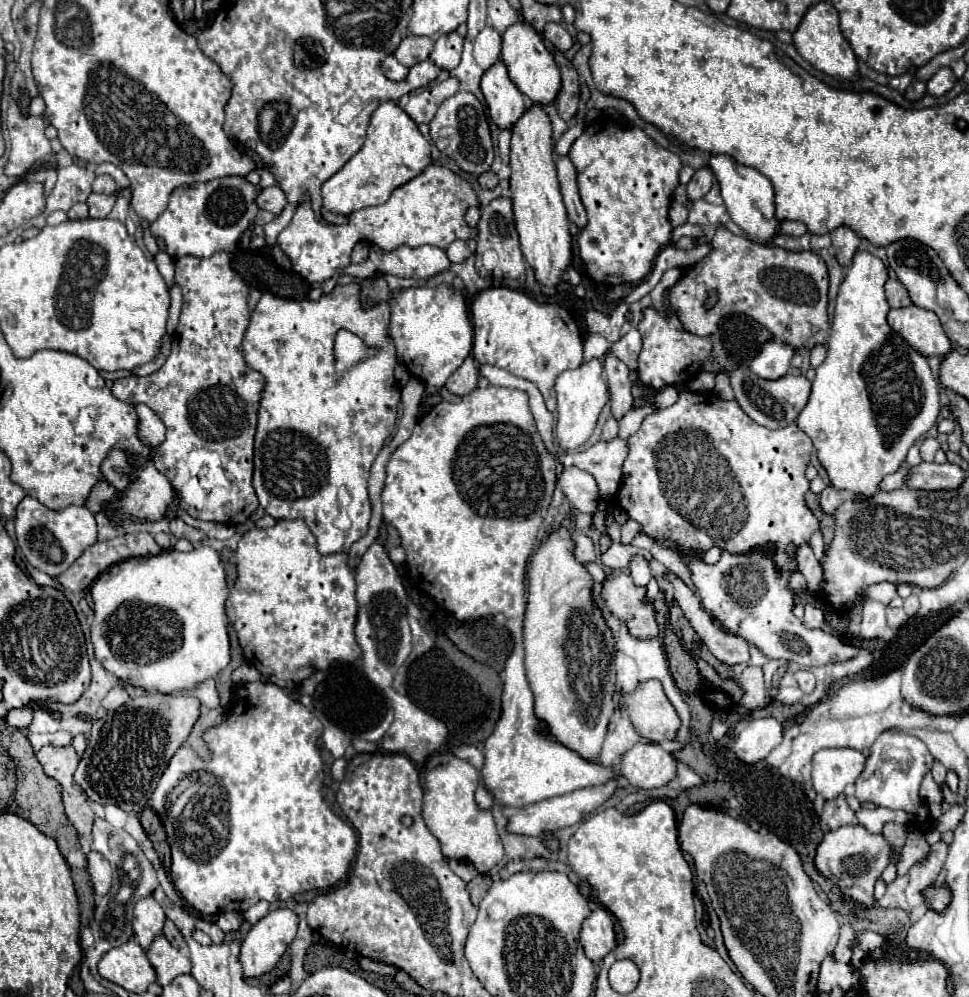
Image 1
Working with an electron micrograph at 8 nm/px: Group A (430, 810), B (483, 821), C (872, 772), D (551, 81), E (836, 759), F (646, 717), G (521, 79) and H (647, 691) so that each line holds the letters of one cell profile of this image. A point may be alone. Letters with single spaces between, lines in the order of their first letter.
A B
C
D G
E
F H

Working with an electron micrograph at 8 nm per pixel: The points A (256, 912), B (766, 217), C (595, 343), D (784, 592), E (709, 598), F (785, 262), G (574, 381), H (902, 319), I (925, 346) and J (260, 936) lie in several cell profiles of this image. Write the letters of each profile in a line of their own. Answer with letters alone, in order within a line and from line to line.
A
B
C
D E
F
G
H I
J

